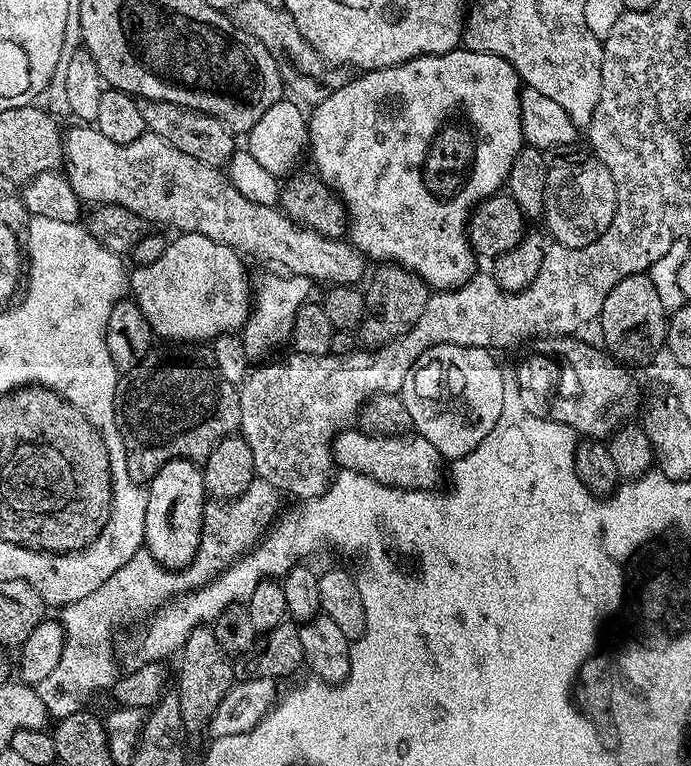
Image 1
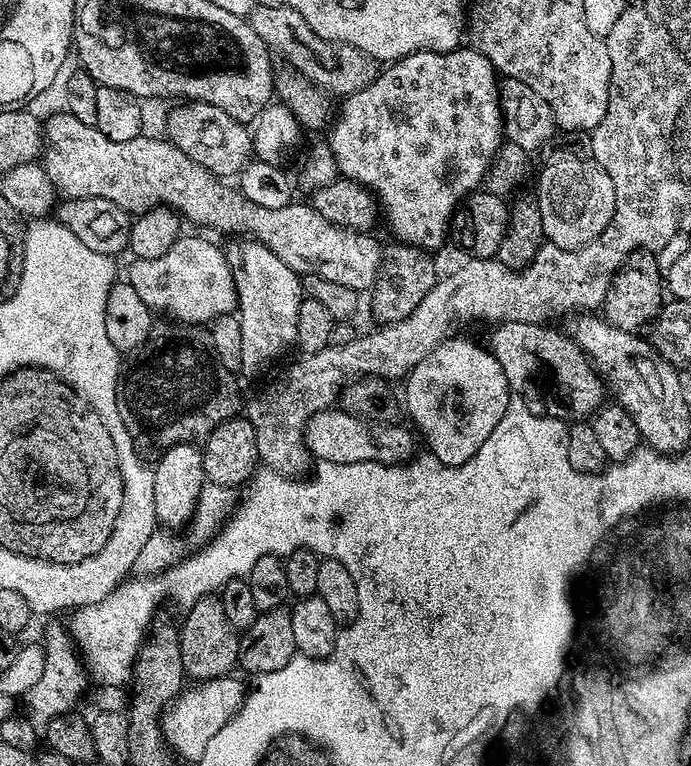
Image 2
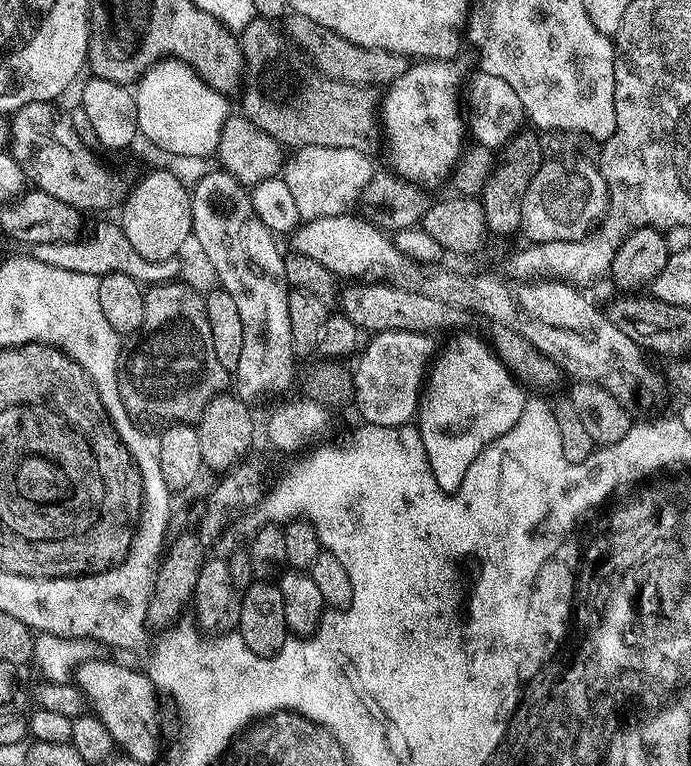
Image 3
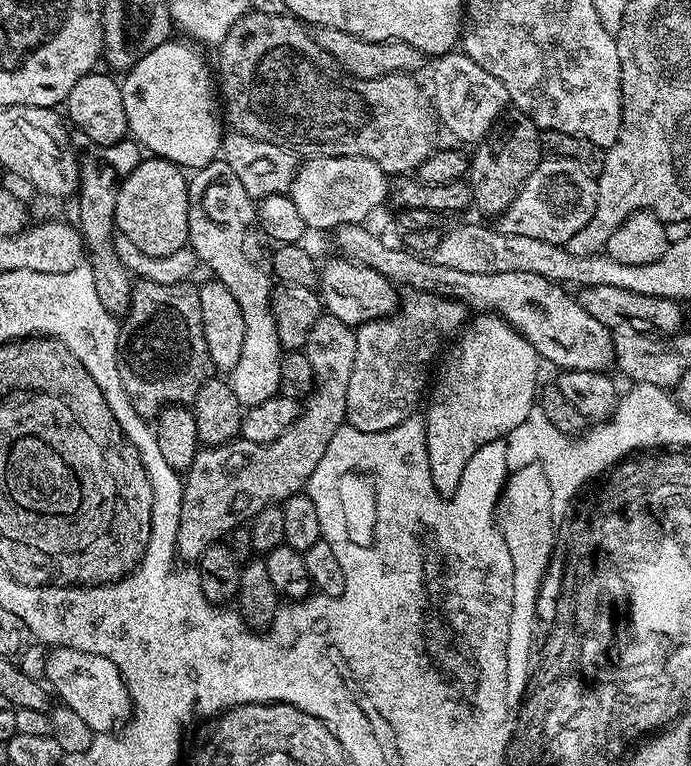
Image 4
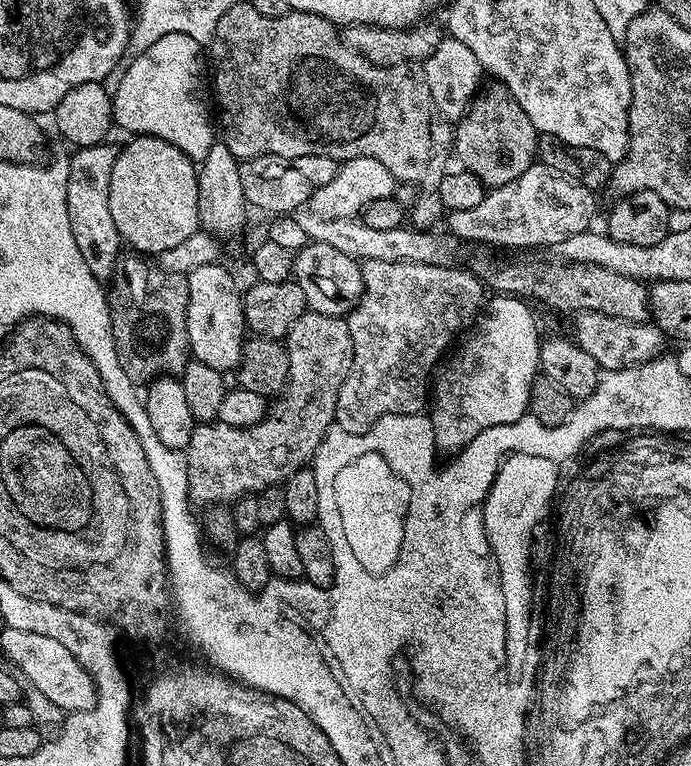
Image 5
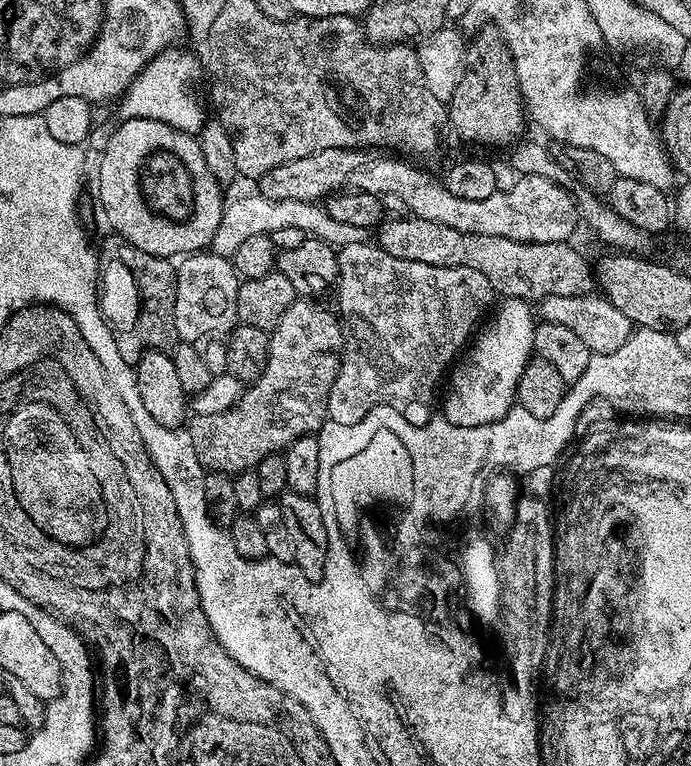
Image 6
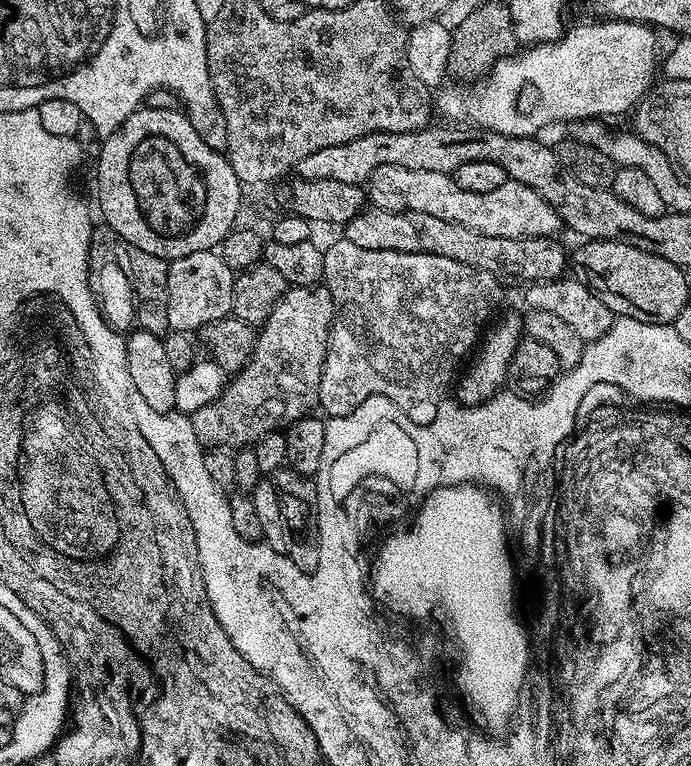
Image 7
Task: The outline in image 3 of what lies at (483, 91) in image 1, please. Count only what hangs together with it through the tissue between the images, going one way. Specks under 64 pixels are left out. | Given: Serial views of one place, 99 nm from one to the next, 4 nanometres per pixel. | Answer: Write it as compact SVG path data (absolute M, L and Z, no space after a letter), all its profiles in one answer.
M455 59L413 63L393 84L387 85L378 108L388 147L387 167L403 180L433 190L447 181L466 151L466 116L462 111L462 80Z

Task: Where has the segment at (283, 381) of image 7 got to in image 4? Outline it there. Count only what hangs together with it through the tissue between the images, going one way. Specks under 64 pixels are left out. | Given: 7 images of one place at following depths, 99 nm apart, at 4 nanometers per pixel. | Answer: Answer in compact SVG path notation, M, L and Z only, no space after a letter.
M327 314L321 315L314 326L306 345L306 359L312 368L313 377L318 381L316 393L302 404L302 411L293 420L292 425L274 442L259 444L243 438L201 447L194 462L183 477L184 488L180 499L180 525L176 539L176 555L181 561L199 561L206 546L223 541L233 528L251 521L264 508L271 508L289 500L291 496L303 493L308 487L308 479L322 459L326 446L340 427L346 423L346 389L344 388L344 328L346 322Z

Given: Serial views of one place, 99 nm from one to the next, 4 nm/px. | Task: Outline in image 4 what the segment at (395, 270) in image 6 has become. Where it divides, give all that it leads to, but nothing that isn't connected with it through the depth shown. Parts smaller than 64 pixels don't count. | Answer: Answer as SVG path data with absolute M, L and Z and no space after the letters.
M408 290L404 293L399 301L398 310L392 315L385 316L382 320L371 320L355 329L357 349L349 389L346 390L346 423L363 432L393 428L417 411L416 403L419 402L423 392L425 395L426 385L429 383L428 367L431 366L432 359L434 364L438 353L445 347L444 339L447 336L455 337L470 316L465 304L461 300L452 299L451 296L438 296L435 292L417 290Z

